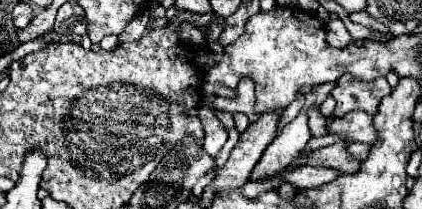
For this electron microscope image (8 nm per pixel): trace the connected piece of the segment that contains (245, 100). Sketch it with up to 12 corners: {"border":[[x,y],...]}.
{"border":[[243,78],[233,98],[215,98],[215,108],[245,112],[249,126],[259,114],[253,112],[255,94],[249,78]]}

